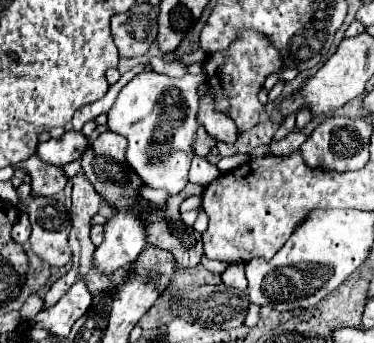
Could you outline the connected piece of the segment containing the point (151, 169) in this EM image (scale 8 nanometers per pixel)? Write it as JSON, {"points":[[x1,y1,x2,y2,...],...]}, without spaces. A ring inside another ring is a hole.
{"points":[[152,69,138,73,130,83,122,87,116,103,108,111,108,129,128,139,126,161,138,173,138,177,154,187,164,189,170,195,178,195,188,183,190,159,194,155,192,143,196,135,196,113,198,113,198,79,174,79],[158,121,168,121,168,143,164,143,164,153,154,147,154,129]]}

